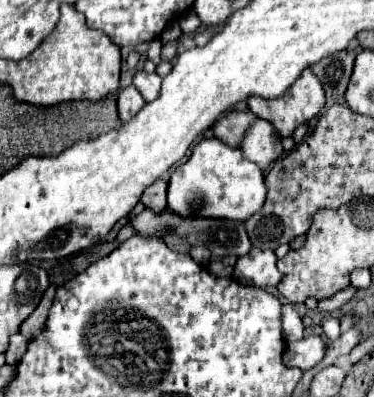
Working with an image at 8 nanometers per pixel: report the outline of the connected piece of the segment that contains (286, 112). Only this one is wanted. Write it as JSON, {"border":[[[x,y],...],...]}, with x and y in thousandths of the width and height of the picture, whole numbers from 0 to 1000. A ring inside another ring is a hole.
{"border":[[[816,174],[816,184],[805,184],[805,194],[794,194],[794,204],[751,244],[741,244],[741,249],[703,249],[703,244],[676,239],[676,244],[660,249],[660,259],[666,259],[666,275],[687,295],[714,300],[719,310],[730,310],[751,345],[778,345],[783,330],[799,315],[821,310],[826,300],[837,300],[864,275],[864,264],[869,264],[869,234],[858,224],[858,209],[837,189],[837,179],[832,174]]]}

